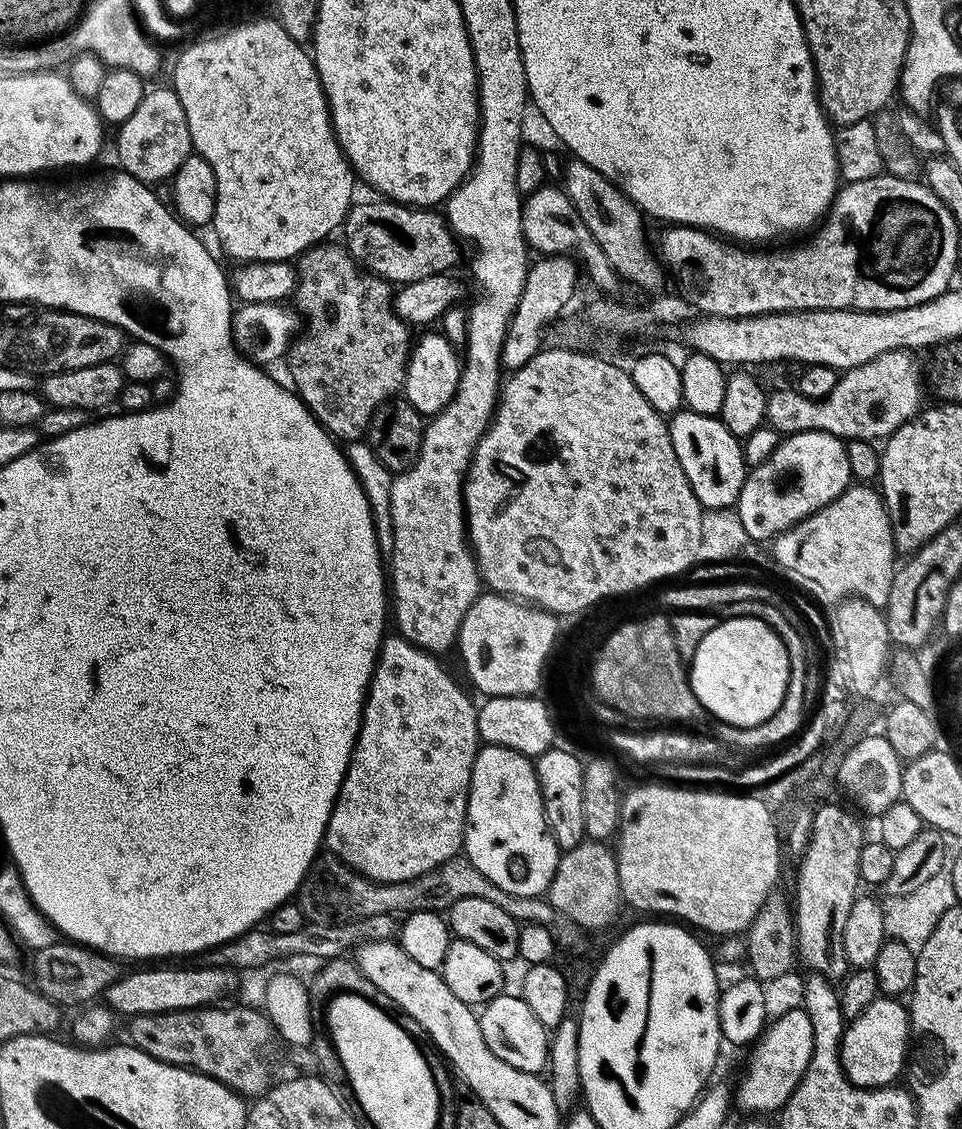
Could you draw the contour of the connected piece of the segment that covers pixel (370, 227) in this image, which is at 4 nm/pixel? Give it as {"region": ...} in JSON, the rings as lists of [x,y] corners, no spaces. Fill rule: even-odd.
{"region":[[[383,198],[372,199],[376,200],[353,203],[342,225],[343,243],[359,267],[396,286],[453,271],[452,267],[460,260],[461,245],[439,211],[414,208]]]}

